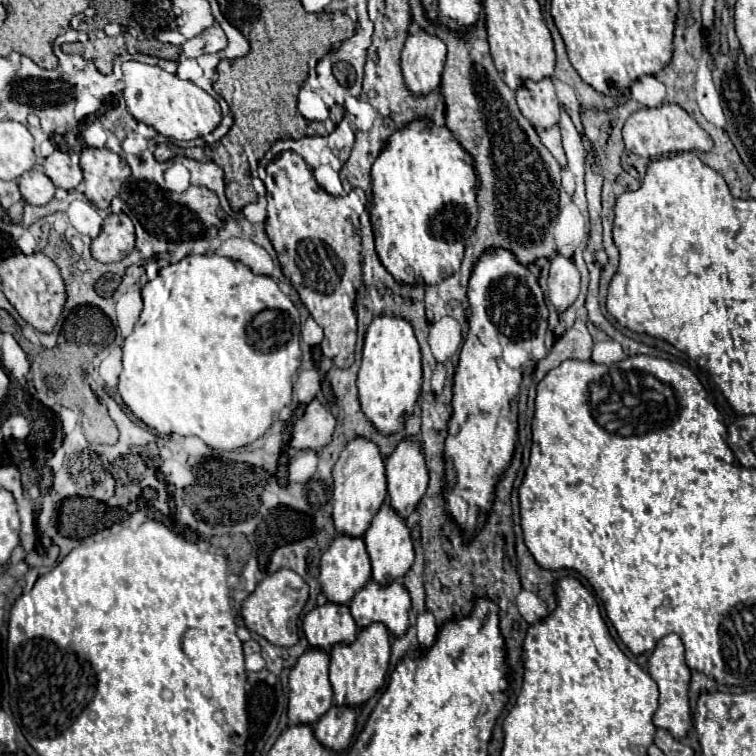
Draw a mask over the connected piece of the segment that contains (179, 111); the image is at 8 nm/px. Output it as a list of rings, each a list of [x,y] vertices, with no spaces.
[[[127,61],[123,63],[123,83],[127,111],[137,121],[153,127],[163,137],[185,141],[205,137],[215,131],[223,119],[219,103],[209,93],[205,93],[191,81],[183,81],[177,75],[163,71],[161,67],[143,65],[139,61]]]

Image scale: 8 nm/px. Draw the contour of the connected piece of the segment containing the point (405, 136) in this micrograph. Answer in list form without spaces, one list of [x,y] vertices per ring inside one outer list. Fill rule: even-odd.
[[[409,121],[405,127],[397,129],[381,149],[377,161],[373,163],[371,169],[371,185],[373,185],[373,209],[370,210],[370,219],[373,223],[373,233],[375,233],[375,245],[377,245],[377,255],[383,263],[383,267],[401,283],[421,283],[421,285],[435,285],[443,281],[445,277],[453,275],[461,267],[463,251],[465,251],[465,241],[473,235],[473,229],[477,225],[477,173],[473,167],[473,155],[463,149],[463,145],[449,133],[449,129],[443,125],[435,125],[433,121]]]

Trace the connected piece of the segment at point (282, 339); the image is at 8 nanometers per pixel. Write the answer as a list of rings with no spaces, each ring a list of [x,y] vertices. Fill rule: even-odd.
[[[189,255],[181,259],[179,263],[173,263],[169,267],[163,267],[159,275],[149,281],[143,287],[143,311],[141,317],[133,329],[133,333],[125,339],[122,347],[123,370],[119,375],[119,395],[123,403],[133,411],[135,417],[139,417],[147,427],[155,429],[157,433],[169,435],[195,435],[201,437],[209,447],[213,449],[239,449],[253,441],[257,441],[273,423],[273,417],[291,403],[291,385],[293,375],[297,373],[301,365],[301,347],[299,347],[299,311],[293,305],[293,301],[281,293],[277,283],[271,277],[265,275],[251,275],[251,269],[247,265],[241,265],[239,261],[231,261],[221,255]]]

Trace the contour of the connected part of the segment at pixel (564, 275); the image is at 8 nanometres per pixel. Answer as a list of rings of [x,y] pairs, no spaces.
[[[557,255],[551,261],[549,271],[549,283],[547,283],[547,299],[557,309],[559,315],[573,305],[573,301],[579,295],[579,271],[573,263],[573,259]]]

